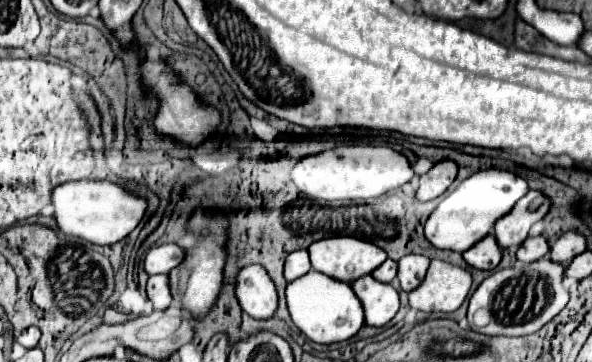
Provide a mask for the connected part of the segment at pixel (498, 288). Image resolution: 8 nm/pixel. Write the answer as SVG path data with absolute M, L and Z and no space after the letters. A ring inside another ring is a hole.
M548 256L532 264L516 264L506 270L496 270L490 274L472 294L468 306L468 322L474 332L488 336L526 336L540 330L546 322L550 322L568 302L568 292L562 286L564 264L554 264ZM478 308L488 308L492 312L492 320L484 328L476 328L472 316Z

